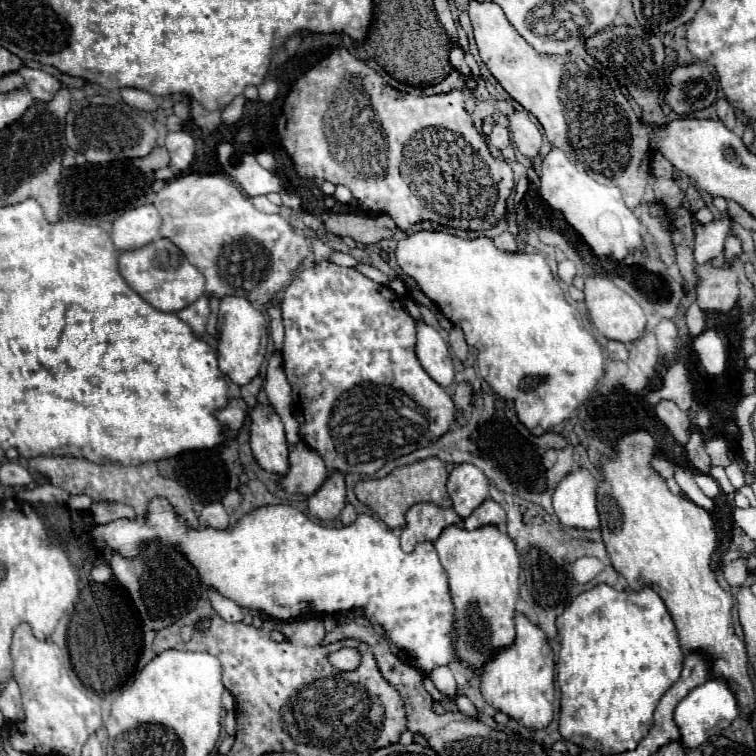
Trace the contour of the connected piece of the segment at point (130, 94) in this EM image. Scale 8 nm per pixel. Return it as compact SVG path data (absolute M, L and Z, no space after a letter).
M123 88L123 90L121 90L121 96L123 96L123 100L125 100L129 106L133 106L133 108L137 108L137 110L143 110L143 112L155 112L155 110L157 110L155 98L153 98L149 92L145 92L145 90Z

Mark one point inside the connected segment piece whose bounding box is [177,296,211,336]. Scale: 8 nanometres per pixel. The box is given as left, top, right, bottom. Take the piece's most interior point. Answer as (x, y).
(196, 315)

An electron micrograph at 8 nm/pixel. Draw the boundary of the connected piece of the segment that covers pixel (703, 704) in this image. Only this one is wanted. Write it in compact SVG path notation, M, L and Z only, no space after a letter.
M709 678L705 684L693 688L675 708L675 724L681 732L681 744L687 750L693 750L705 744L713 734L723 732L739 716L737 700L725 680Z

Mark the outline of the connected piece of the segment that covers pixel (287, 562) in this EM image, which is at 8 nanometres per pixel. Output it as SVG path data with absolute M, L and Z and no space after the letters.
M155 498L143 522L115 520L105 526L95 526L91 530L91 538L97 546L119 550L123 556L135 556L139 552L139 544L151 538L159 538L165 544L175 544L197 568L203 584L213 586L223 596L235 600L239 606L265 612L277 620L291 620L299 618L301 614L333 614L339 610L363 608L367 620L381 624L387 638L397 648L407 648L415 658L415 666L425 674L429 674L435 666L443 666L455 660L449 638L449 630L453 628L453 606L447 590L447 576L433 544L417 544L411 554L405 554L399 546L397 532L367 514L357 516L355 524L351 526L329 528L309 520L293 506L279 504L259 508L253 514L243 516L233 528L227 530L191 530L183 518L175 516L167 500Z

